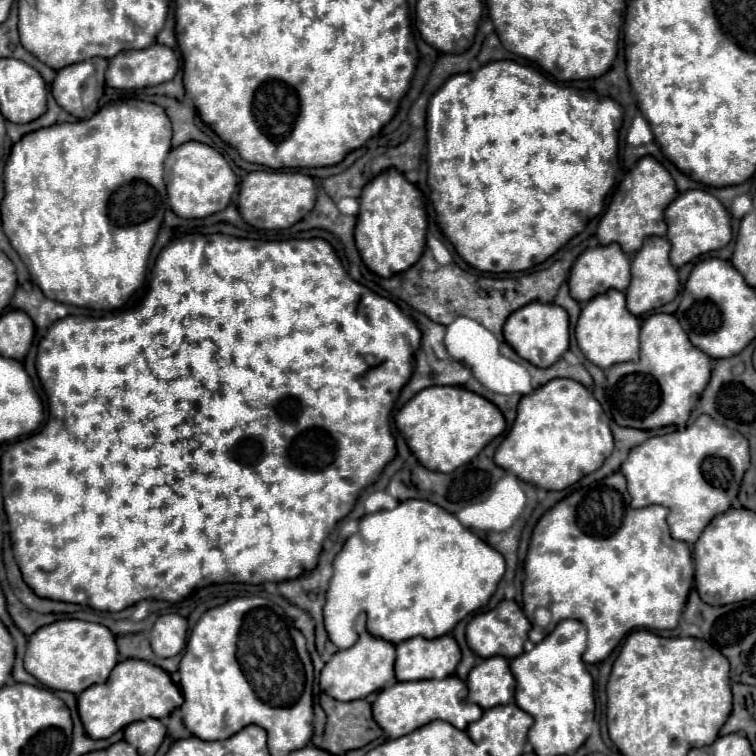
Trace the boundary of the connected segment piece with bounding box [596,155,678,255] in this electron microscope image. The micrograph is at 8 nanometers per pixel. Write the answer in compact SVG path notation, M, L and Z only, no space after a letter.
M650 155L642 157L636 167L624 177L624 181L618 185L606 213L602 215L598 223L598 241L600 245L618 243L624 253L632 255L642 247L644 237L666 235L666 223L664 223L664 209L666 205L678 195L676 183L672 175Z

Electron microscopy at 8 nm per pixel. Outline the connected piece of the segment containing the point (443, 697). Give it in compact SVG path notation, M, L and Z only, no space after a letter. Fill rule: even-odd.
M456 675L444 679L422 679L422 681L398 681L378 693L378 699L372 703L372 715L382 727L386 737L396 739L416 731L418 727L442 719L452 723L456 729L466 729L472 721L482 717L482 709L476 703L466 701L466 683Z

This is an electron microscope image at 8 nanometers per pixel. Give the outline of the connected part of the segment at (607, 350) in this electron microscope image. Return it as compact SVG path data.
M606 291L584 303L576 325L576 341L588 361L606 369L616 363L638 359L640 349L640 319L626 311L626 295L622 291Z

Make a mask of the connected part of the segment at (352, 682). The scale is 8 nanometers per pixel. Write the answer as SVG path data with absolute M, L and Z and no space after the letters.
M360 613L356 621L358 641L344 651L336 651L332 659L324 665L320 673L320 687L338 701L354 701L364 699L374 691L380 691L386 683L396 681L394 675L394 661L396 661L396 647L390 641L374 637L366 627L366 615Z

